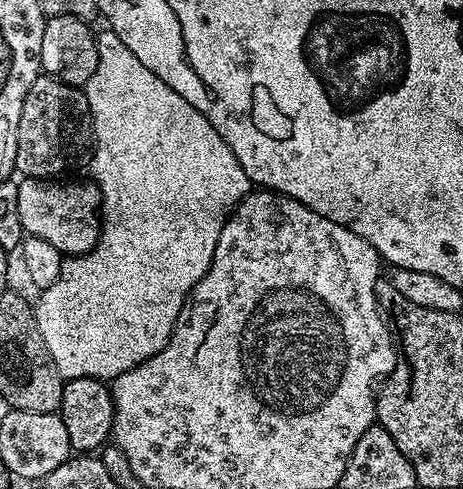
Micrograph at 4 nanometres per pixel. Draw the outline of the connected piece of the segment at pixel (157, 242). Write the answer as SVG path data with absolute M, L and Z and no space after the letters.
M100 32L95 42L97 71L93 71L93 75L87 81L85 92L91 108L93 130L93 152L89 158L92 173L90 176L98 185L103 200L99 241L89 252L71 255L64 260L61 275L57 275L55 282L38 294L39 302L37 300L34 302L33 312L41 339L57 371L64 379L72 381L92 377L110 383L125 371L145 363L145 359L157 355L157 351L165 347L188 295L193 291L195 284L209 271L213 251L217 251L217 239L221 239L221 227L225 227L228 217L239 204L239 200L252 192L253 182L245 175L241 163L237 163L237 155L229 151L229 143L225 143L225 139L217 135L213 123L209 123L209 119L205 119L205 115L201 115L197 107L185 103L185 99L181 99L181 95L177 95L177 91L169 87L169 83L161 83L161 79L157 79L157 75L153 75L153 71L149 71L149 67L145 67L145 63L141 63L141 59L137 59L137 55L133 55L133 51L129 51L129 47L125 47L125 43L121 43L121 39L117 39L115 33Z

